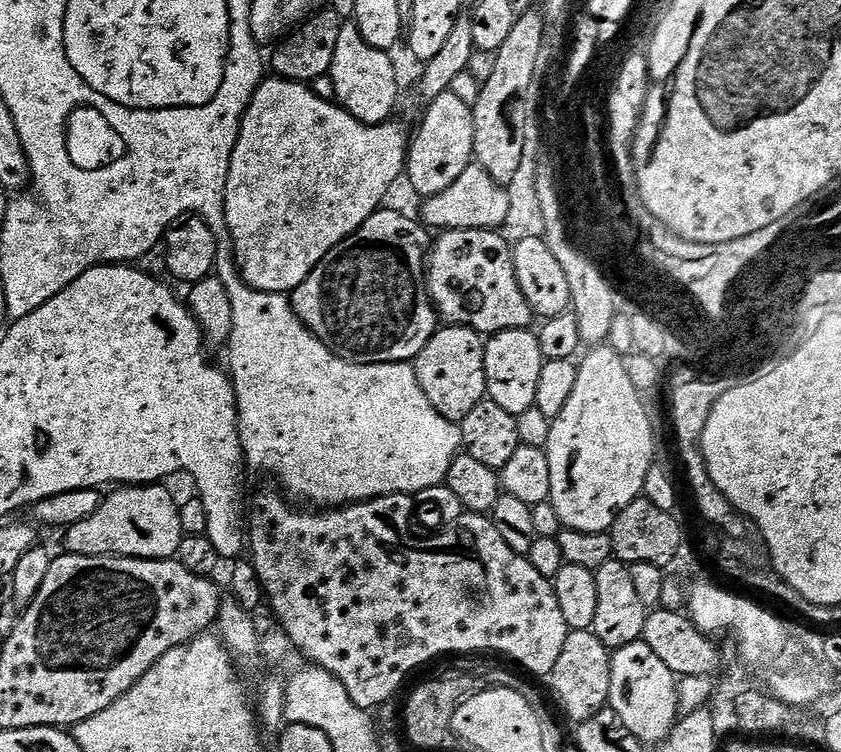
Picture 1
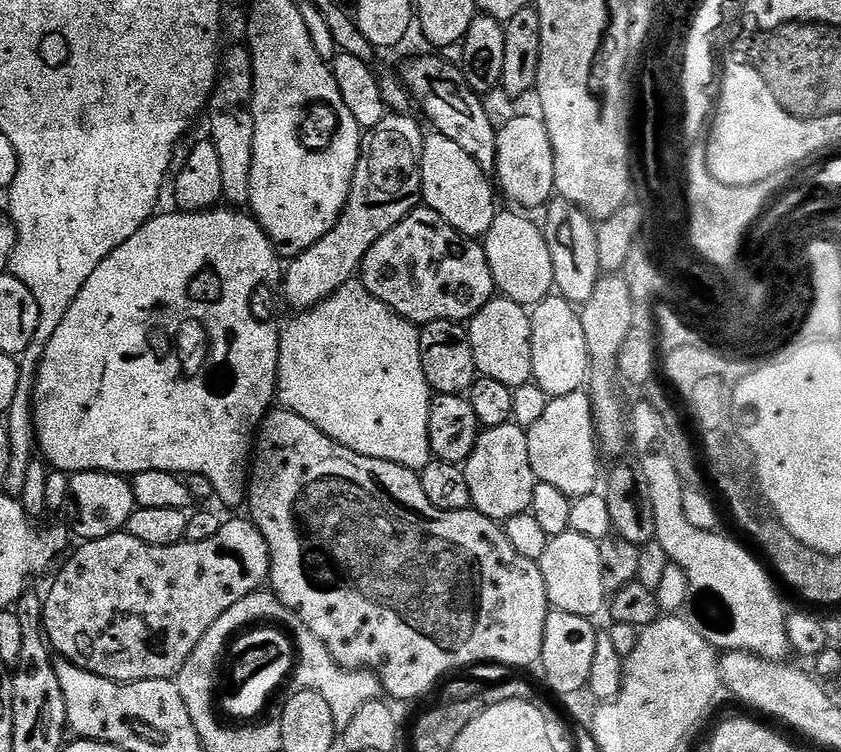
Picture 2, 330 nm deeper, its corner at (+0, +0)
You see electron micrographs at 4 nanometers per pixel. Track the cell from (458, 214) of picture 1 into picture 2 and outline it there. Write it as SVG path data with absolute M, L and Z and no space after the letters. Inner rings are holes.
M517 114L510 122L506 122L506 126L499 128L496 134L494 180L499 191L504 191L514 203L521 204L516 205L521 209L543 209L548 201L553 199L556 192L554 156L548 131L539 115Z

